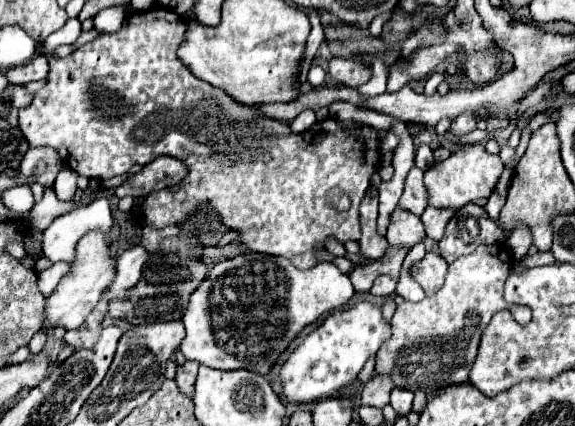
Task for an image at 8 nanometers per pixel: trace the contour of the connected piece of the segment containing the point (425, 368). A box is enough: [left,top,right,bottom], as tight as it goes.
[376,244,514,394]

